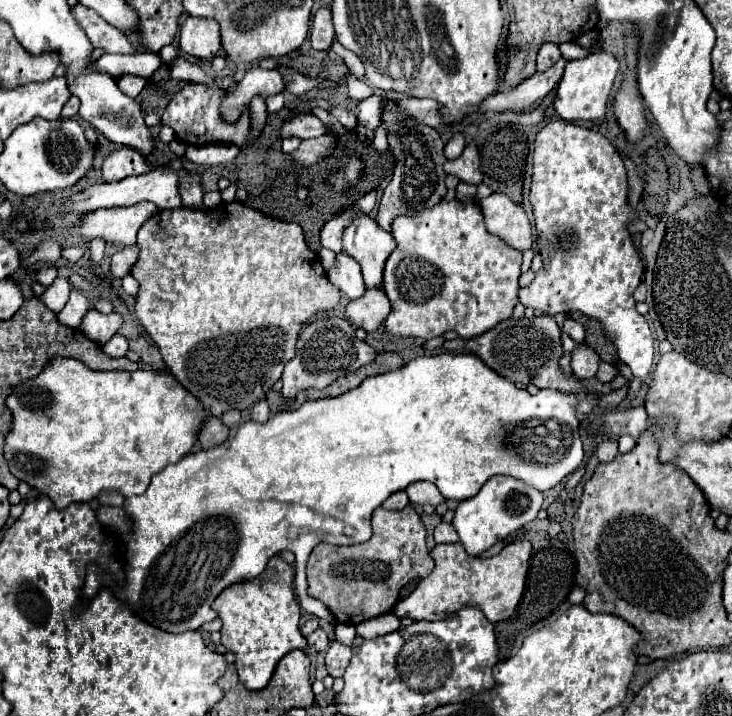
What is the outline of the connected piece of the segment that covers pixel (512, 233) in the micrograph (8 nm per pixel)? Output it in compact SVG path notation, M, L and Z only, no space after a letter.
M492 194L480 200L480 208L486 228L500 236L508 246L520 252L532 248L532 228L520 204L512 202L506 194Z

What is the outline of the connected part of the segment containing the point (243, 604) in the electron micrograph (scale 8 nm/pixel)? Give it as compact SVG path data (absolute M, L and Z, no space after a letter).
M274 554L264 572L252 580L244 580L228 586L214 600L212 608L222 620L222 644L236 656L236 668L240 682L248 690L262 690L270 682L280 658L290 650L306 650L306 638L298 630L300 606L294 600L294 568Z

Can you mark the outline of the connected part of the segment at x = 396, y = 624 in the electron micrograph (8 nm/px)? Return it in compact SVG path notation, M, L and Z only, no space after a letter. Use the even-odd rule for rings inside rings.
M388 612L388 614L382 614L378 618L372 618L372 620L366 620L366 622L360 622L356 624L356 634L362 638L362 640L372 640L376 636L382 636L382 634L388 634L388 632L394 632L400 628L400 620Z

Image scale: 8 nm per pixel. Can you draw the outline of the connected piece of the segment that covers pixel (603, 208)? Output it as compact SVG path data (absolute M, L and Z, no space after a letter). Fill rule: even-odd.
M564 120L548 122L536 134L530 204L544 266L528 288L520 288L520 302L538 314L578 310L598 318L614 338L618 358L644 384L652 370L654 346L646 318L634 308L634 290L644 266L628 232L628 224L638 220L638 210L628 202L628 174L620 154L594 130Z

